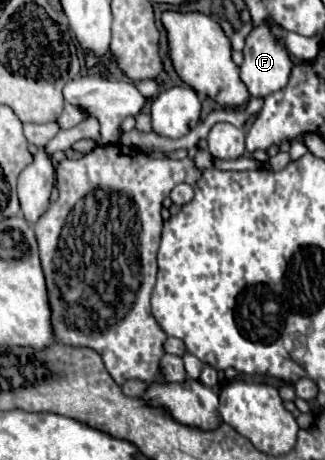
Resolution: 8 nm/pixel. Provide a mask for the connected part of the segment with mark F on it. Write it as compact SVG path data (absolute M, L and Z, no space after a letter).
M262 23L246 37L244 63L240 65L240 79L246 85L250 97L268 97L270 93L282 89L288 83L290 67L292 59L284 47L284 31L280 27L278 31L266 31L266 25Z

